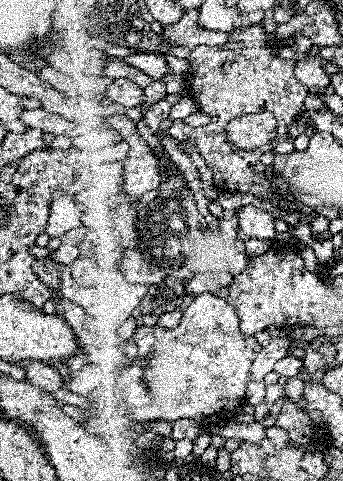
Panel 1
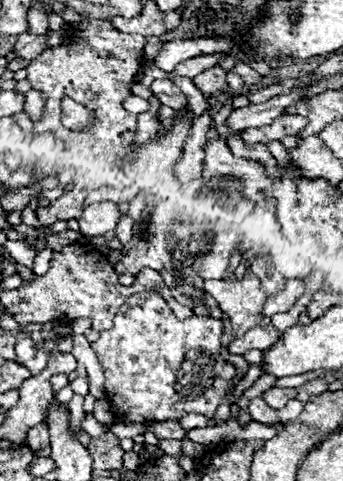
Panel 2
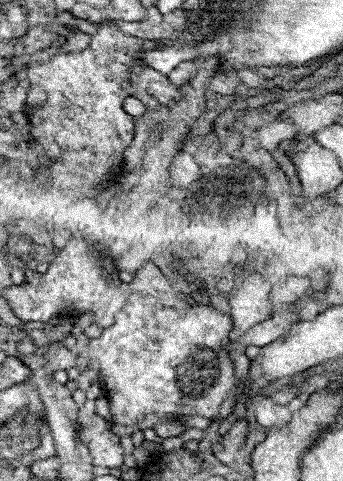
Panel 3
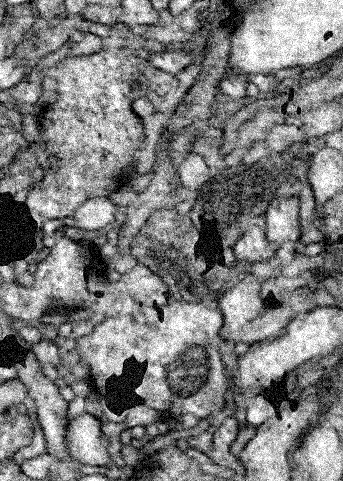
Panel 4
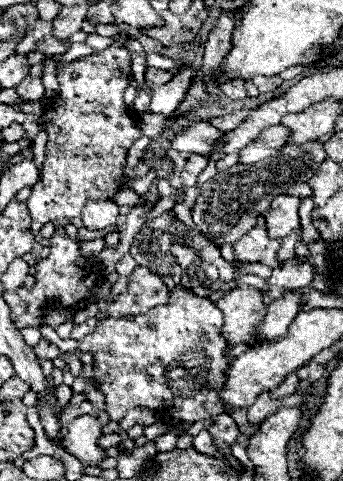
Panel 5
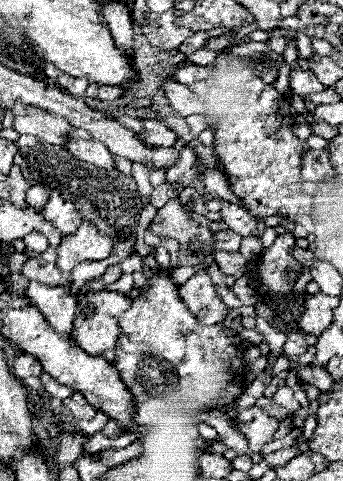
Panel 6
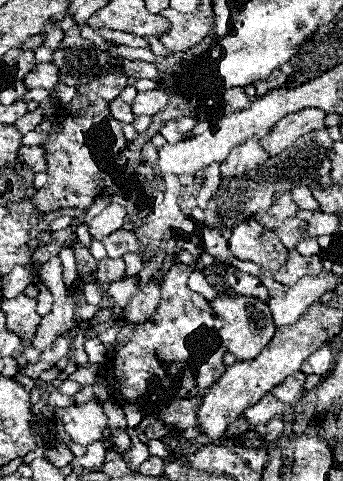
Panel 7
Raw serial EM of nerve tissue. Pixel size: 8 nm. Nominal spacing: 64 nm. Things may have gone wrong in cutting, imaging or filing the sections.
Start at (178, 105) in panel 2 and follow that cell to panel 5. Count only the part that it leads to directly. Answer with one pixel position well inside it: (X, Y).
(154, 78)

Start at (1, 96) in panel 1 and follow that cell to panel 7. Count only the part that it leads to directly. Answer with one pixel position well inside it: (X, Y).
(284, 134)

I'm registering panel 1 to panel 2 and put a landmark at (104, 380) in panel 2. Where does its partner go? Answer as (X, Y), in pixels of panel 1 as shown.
(249, 384)

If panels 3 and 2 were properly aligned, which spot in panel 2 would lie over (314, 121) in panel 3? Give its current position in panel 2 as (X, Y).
(314, 118)

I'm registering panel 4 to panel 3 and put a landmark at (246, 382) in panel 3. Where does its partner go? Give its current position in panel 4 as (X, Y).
(236, 380)

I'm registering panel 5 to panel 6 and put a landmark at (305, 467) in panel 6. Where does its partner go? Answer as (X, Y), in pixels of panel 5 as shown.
(37, 467)

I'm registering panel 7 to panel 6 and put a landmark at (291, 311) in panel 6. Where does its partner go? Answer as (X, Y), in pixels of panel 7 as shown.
(51, 311)

